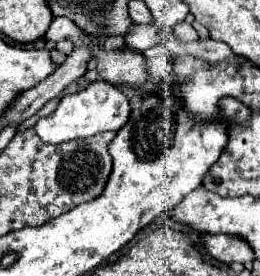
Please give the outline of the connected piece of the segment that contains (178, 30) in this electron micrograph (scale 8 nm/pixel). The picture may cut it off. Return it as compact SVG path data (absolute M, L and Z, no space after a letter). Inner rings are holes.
M183 21L183 23L177 25L177 27L173 27L173 33L175 33L175 37L181 39L181 41L197 41L197 39L199 39L197 29L195 29L193 25L189 25L187 21Z

